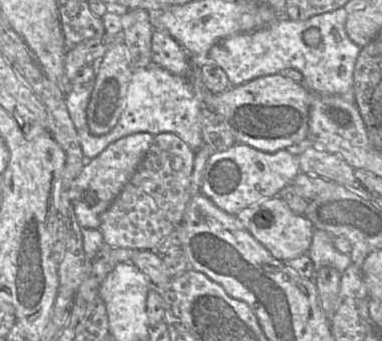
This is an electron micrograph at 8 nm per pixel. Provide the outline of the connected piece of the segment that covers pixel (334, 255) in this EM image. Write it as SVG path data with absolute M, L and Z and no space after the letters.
M314 230L312 245L307 255L311 258L316 272L324 266L331 266L342 274L352 263L350 255L341 253L334 247L333 238L326 231Z

